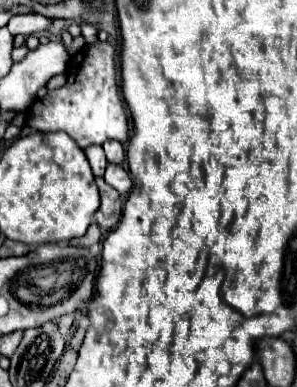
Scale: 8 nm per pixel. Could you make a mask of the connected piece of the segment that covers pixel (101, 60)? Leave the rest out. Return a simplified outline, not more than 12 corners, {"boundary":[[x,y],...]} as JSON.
{"boundary":[[87,46],[27,124],[79,148],[129,140],[115,50]]}

